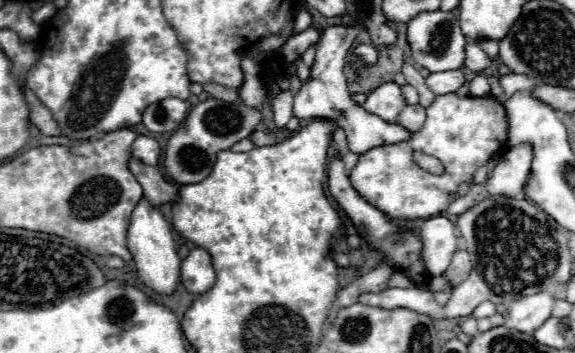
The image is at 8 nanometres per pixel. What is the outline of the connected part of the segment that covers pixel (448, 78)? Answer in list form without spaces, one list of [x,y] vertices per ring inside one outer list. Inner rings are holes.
[[[447,70],[447,72],[433,72],[427,76],[427,86],[435,96],[443,96],[449,92],[457,92],[457,88],[465,82],[463,70]]]

